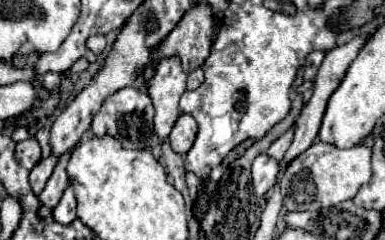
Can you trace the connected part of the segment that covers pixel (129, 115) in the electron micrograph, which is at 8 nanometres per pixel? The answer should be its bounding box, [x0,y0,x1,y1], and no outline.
[91,87,153,149]

